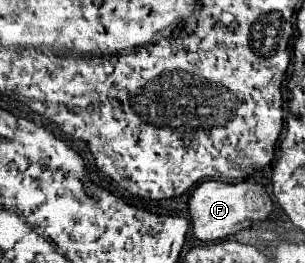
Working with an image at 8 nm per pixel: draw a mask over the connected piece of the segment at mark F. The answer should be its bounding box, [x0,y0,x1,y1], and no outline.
[187,181,273,241]

